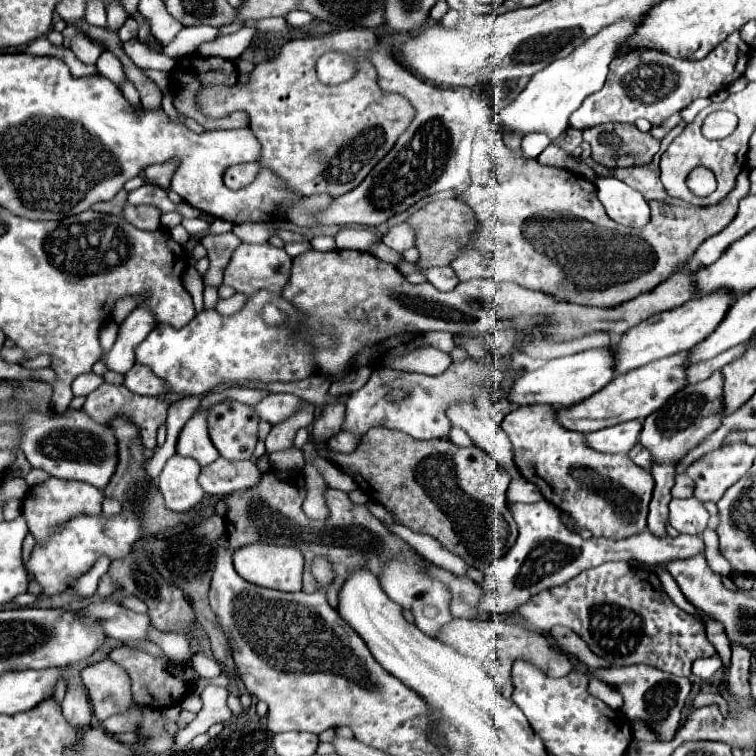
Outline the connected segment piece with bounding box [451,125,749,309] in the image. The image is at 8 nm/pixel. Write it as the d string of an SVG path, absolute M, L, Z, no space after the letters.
M491 127L485 135L477 135L471 155L471 185L459 195L471 205L481 229L473 235L473 243L461 251L451 263L461 281L491 277L497 281L513 281L527 289L551 293L557 299L567 299L587 307L617 307L629 299L653 291L677 271L679 263L693 257L697 247L711 235L723 231L737 213L737 203L749 193L749 169L737 177L737 187L715 207L677 207L661 201L651 201L651 221L641 229L627 229L613 223L599 199L591 181L551 165L541 165L537 159L525 159L519 151L509 151L503 145L501 127Z

